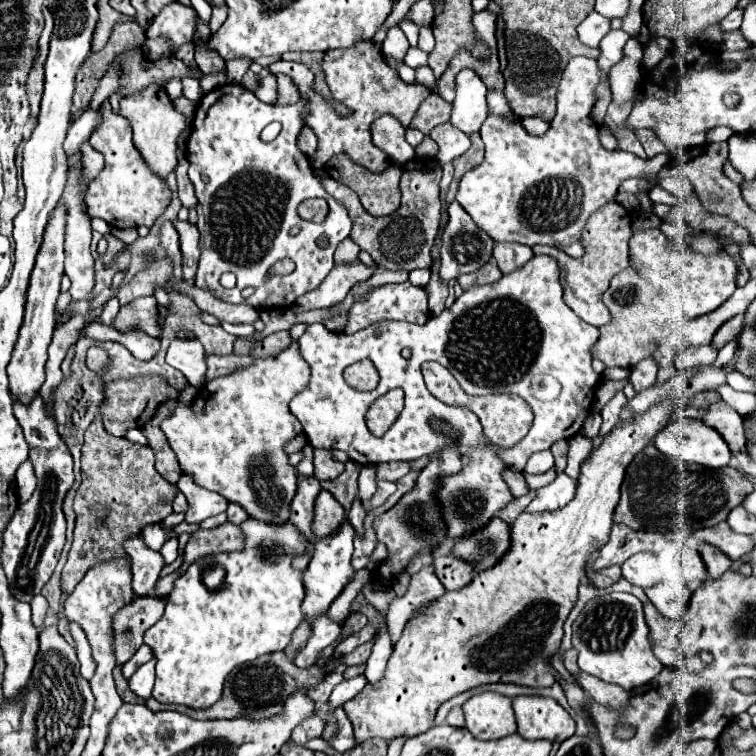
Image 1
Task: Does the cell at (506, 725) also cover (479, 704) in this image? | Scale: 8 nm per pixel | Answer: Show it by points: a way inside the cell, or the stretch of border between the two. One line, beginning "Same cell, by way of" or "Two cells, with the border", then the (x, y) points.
Same cell, by way of (491, 718)

